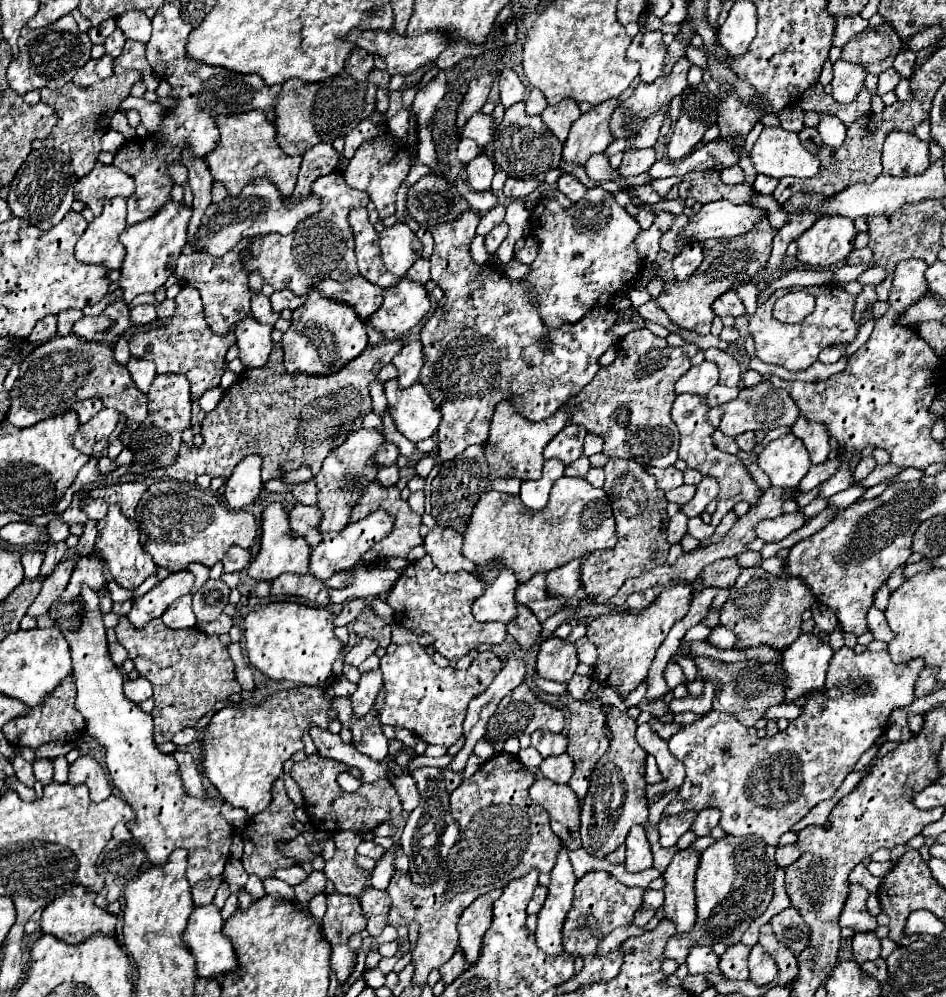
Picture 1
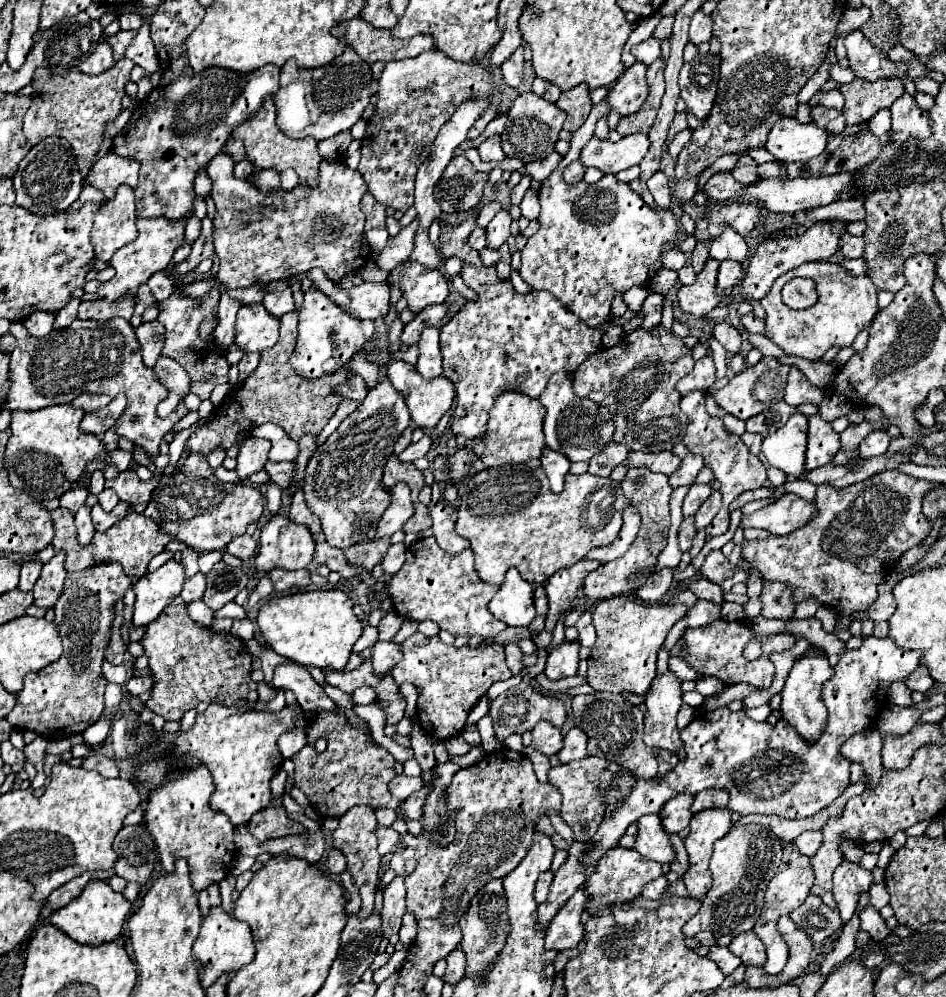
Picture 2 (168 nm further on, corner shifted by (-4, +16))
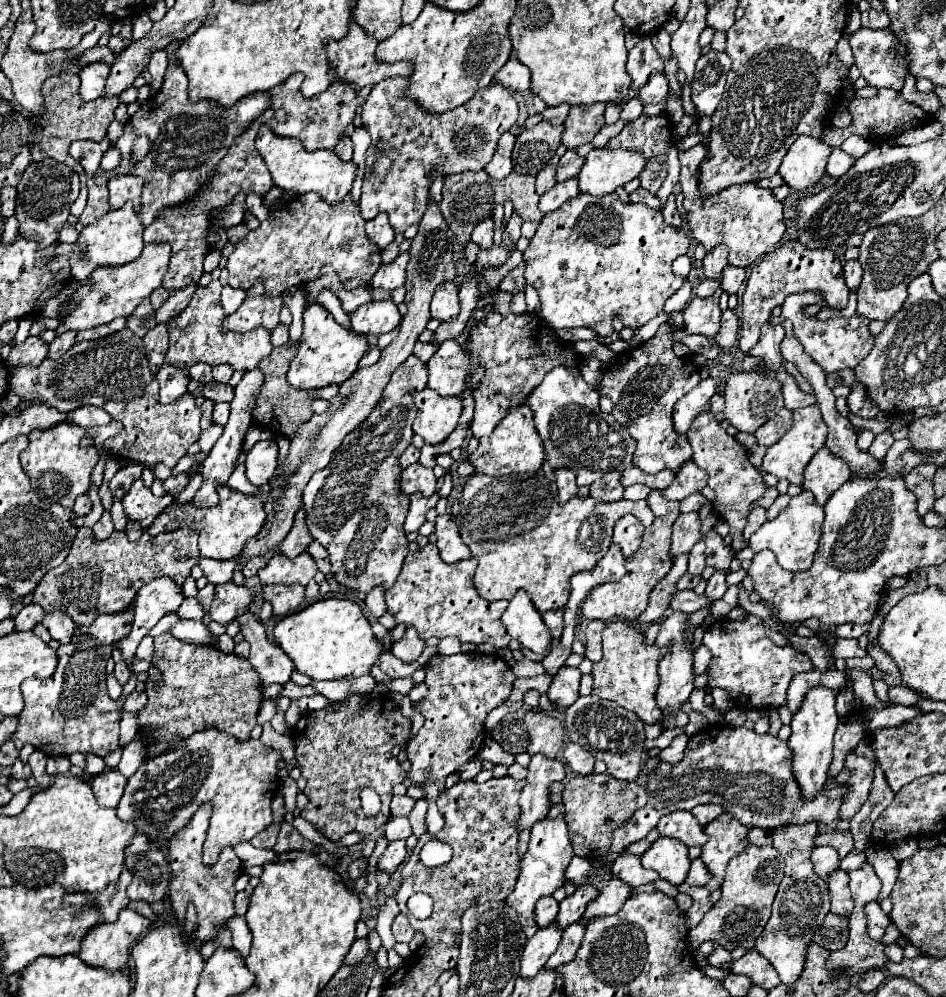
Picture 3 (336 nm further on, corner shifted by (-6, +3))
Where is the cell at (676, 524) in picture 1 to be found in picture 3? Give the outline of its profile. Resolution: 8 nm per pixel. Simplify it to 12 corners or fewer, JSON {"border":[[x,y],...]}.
{"border":[[705,543],[689,553],[689,573],[701,575],[705,569]]}

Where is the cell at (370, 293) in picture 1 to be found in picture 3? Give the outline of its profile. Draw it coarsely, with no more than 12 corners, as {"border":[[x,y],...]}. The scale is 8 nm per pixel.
{"border":[[393,301],[361,305],[351,317],[355,333],[383,335],[401,323]]}

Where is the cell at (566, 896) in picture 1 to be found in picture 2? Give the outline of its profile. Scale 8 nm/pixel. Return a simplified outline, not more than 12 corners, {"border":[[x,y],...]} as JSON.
{"border":[[577,890],[553,916],[545,944],[575,948],[583,938],[579,924],[583,890]]}

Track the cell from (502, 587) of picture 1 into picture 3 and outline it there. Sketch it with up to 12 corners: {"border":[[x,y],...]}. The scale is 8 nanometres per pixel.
{"border":[[525,591],[503,621],[523,647],[549,655],[551,633]]}

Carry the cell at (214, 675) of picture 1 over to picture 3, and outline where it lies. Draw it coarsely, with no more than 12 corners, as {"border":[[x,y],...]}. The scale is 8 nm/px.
{"border":[[155,637],[137,713],[151,757],[215,727],[247,741],[263,701],[247,659]]}

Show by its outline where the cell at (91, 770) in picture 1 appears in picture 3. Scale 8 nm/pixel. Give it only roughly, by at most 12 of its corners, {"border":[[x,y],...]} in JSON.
{"border":[[103,771],[91,783],[97,803],[113,809],[127,779],[119,771]]}

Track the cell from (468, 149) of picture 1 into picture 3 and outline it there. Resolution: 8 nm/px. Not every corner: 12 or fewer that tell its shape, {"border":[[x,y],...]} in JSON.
{"border":[[373,85],[361,215],[401,235],[431,183],[485,169],[519,105],[503,85],[441,115]]}

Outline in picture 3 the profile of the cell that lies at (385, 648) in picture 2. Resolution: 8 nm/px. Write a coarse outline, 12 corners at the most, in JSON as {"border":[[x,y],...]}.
{"border":[[413,627],[393,645],[393,655],[411,663],[425,649]]}

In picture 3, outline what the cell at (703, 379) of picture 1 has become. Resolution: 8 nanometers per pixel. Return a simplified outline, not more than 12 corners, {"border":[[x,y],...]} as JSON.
{"border":[[707,377],[677,401],[673,427],[679,435],[689,431],[693,417],[709,411],[717,391]]}

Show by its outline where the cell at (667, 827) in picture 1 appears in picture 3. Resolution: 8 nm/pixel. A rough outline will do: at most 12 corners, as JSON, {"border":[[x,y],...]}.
{"border":[[691,811],[667,813],[657,831],[687,847],[707,843]]}

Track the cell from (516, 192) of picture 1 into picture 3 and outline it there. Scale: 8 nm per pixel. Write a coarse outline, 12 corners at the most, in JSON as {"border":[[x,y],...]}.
{"border":[[567,149],[557,167],[557,179],[577,177],[585,163],[575,149]]}

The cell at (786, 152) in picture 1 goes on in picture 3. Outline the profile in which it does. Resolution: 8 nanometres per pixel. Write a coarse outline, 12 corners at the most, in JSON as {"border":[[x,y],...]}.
{"border":[[801,135],[779,175],[795,191],[825,175],[831,147]]}

